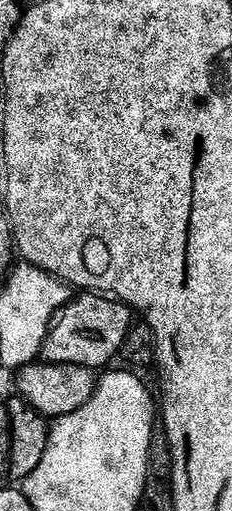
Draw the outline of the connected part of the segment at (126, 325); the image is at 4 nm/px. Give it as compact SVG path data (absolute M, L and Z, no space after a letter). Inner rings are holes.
M83 293L72 298L61 314L52 322L43 343L42 358L47 363L68 363L92 369L106 368L111 358L120 350L132 334L133 312L126 303L99 293ZM80 298L80 299L79 299Z

